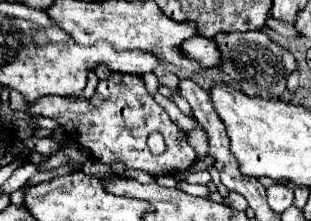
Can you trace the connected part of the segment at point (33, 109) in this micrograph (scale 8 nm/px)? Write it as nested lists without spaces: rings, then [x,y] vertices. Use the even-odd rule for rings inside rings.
[[[113,72],[109,78],[99,80],[97,90],[91,98],[63,98],[63,96],[41,96],[35,104],[27,104],[29,116],[45,116],[61,124],[71,142],[77,140],[83,148],[91,150],[91,156],[103,164],[125,162],[127,168],[143,170],[151,176],[175,174],[187,170],[197,154],[189,146],[185,132],[181,132],[167,116],[167,112],[147,94],[145,84],[139,76]],[[151,132],[161,132],[167,150],[161,156],[153,156],[147,148],[147,136]]]

